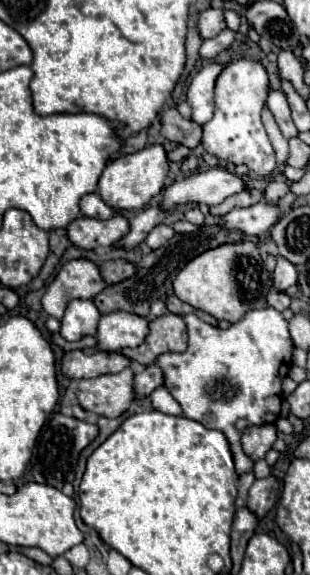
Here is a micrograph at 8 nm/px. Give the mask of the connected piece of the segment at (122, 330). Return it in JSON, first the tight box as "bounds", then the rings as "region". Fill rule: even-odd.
{"bounds":[96,312,148,352],"region":[[[128,312],[104,314],[98,324],[96,342],[100,350],[118,352],[126,346],[136,348],[148,334],[148,320],[140,316],[130,316]]]}

